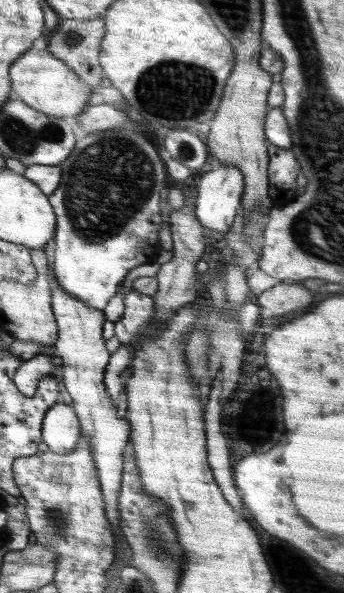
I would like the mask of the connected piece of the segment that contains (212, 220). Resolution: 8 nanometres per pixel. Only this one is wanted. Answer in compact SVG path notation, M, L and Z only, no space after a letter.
M215 162L205 171L197 185L198 195L194 198L195 216L203 227L208 227L212 233L223 236L231 229L236 214L242 208L244 178L243 173L235 165L223 165Z

